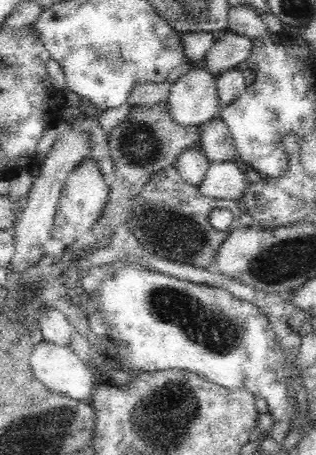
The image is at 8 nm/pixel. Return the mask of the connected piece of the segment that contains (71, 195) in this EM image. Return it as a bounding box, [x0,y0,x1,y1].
[50,155,110,246]

